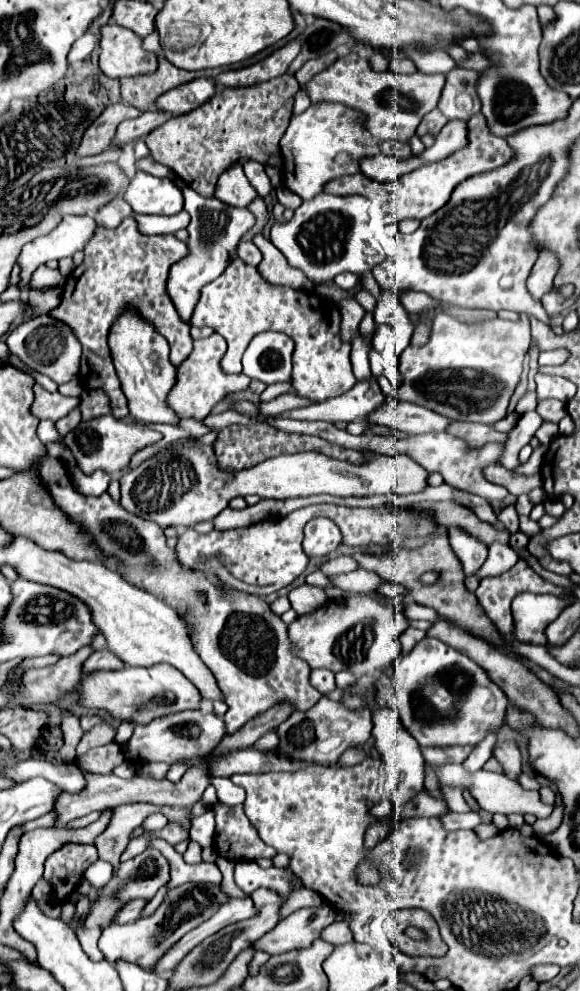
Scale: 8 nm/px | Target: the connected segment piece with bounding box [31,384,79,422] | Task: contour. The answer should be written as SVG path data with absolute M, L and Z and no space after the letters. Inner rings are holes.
M39 384L33 386L35 392L35 400L31 404L31 414L39 420L59 420L65 418L73 408L77 408L79 398L65 398L61 394L51 394L45 388L41 388Z

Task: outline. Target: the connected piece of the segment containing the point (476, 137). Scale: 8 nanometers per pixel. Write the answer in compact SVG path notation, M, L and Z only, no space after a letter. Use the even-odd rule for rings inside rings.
M483 114L471 116L471 120L467 120L465 124L469 130L469 144L441 162L419 168L407 176L401 176L395 182L377 182L377 180L371 180L371 178L359 176L359 174L341 176L341 178L327 182L323 192L325 194L339 194L339 196L349 196L349 194L365 196L371 200L371 214L375 214L375 218L387 218L385 220L387 224L399 222L403 218L423 220L447 204L453 188L459 182L467 180L469 176L479 174L479 172L487 172L487 170L493 170L497 166L503 166L513 154L505 140L499 140L497 136L491 136L487 132L487 124L483 120Z

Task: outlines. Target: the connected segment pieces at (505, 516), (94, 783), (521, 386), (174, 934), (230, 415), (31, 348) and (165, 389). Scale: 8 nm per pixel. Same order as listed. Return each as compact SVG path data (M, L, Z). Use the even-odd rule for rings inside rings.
M515 504L505 506L505 508L497 514L497 518L499 518L499 522L501 522L509 532L517 532L517 530L519 530L519 518L517 518Z
M201 764L191 766L183 778L179 782L169 782L169 780L151 780L151 778L143 778L143 776L135 776L131 780L123 780L117 778L115 774L95 774L95 772L82 771L85 776L85 788L77 794L69 794L69 792L61 792L55 798L53 810L57 814L57 822L55 826L63 828L67 822L87 816L89 812L97 810L105 810L105 808L115 808L119 804L129 804L129 802L151 802L151 804L167 804L167 806L193 806L203 790L209 786L209 774Z
M524 369L521 375L521 380L517 386L517 388L515 389L510 402L509 402L509 406L507 408L507 413L511 413L514 412L515 410L515 406L517 404L517 402L519 401L519 398L521 398L521 396L523 396L523 394L525 394L525 392L527 391L527 387L528 387L528 372L529 369Z
M189 882L189 884L177 886L165 896L161 906L151 916L139 918L137 922L123 924L123 926L103 928L101 938L99 938L99 950L105 954L105 960L109 960L109 962L123 958L123 960L131 960L131 962L143 966L145 970L151 970L155 960L161 958L183 934L187 934L189 930L193 930L199 924L203 924L205 920L209 920L219 910L219 906L225 904L227 900L229 900L229 896L221 890L221 884L199 886L195 882Z
M221 412L221 414L209 414L203 424L209 428L209 430L221 430L225 428L227 424L233 424L233 422L243 422L243 424L253 424L257 420L247 420L247 416L239 416L235 412Z
M43 314L21 322L7 338L7 346L13 354L17 354L27 366L39 370L41 374L49 376L53 382L63 384L79 376L79 362L81 362L81 344L75 332L61 320Z
M123 308L109 332L111 358L121 380L123 394L127 396L129 412L141 422L177 424L179 418L165 404L167 394L175 384L175 366L169 362L167 340L155 330L157 328L139 312L135 312L135 308Z

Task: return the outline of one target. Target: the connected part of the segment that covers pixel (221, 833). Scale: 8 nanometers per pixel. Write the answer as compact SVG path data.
M215 804L215 846L223 858L229 860L255 860L255 858L271 858L275 850L267 846L257 830L247 820L243 806L225 806Z

